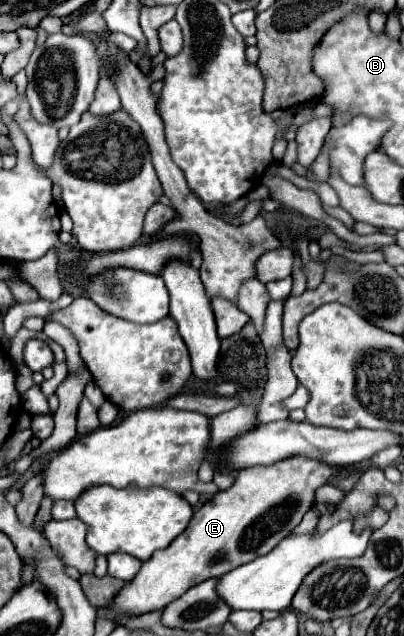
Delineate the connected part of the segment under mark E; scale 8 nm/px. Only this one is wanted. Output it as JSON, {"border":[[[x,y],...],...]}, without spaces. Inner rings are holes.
{"border":[[[292,456],[270,466],[250,466],[240,470],[234,484],[224,492],[216,492],[212,500],[208,500],[198,512],[194,512],[188,528],[168,548],[152,554],[152,558],[142,564],[136,578],[118,592],[118,596],[112,602],[112,608],[100,610],[98,616],[116,620],[118,614],[144,614],[160,610],[168,606],[172,600],[180,598],[186,590],[190,590],[190,586],[196,586],[208,578],[220,578],[226,572],[242,566],[244,562],[252,562],[268,554],[302,522],[304,514],[314,506],[316,490],[328,484],[338,474],[338,470],[340,466],[332,466],[306,456]]]}

